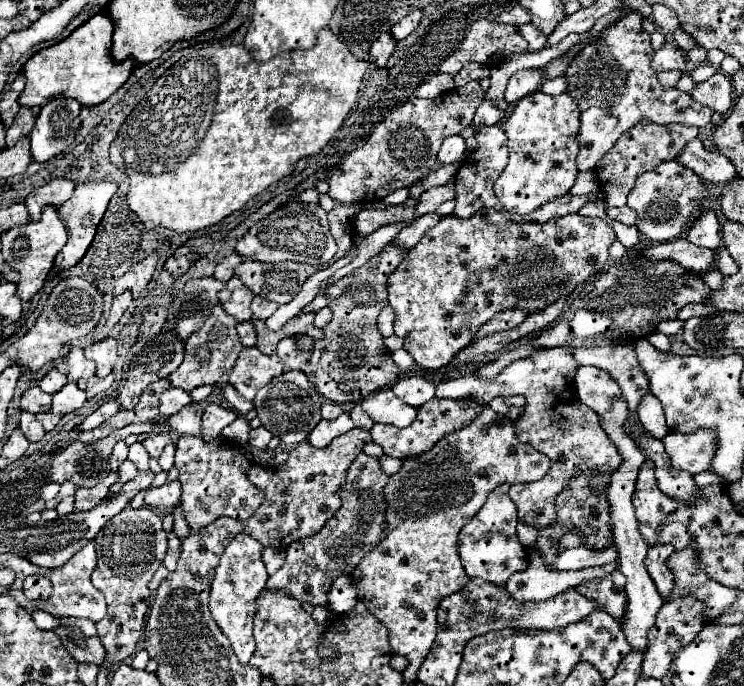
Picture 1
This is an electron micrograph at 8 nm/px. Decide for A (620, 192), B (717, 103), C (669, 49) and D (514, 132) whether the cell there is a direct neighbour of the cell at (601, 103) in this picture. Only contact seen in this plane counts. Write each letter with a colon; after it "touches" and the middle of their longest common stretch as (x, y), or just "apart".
A: touches (636, 124)
B: touches (700, 102)
C: touches (650, 63)
D: touches (578, 128)

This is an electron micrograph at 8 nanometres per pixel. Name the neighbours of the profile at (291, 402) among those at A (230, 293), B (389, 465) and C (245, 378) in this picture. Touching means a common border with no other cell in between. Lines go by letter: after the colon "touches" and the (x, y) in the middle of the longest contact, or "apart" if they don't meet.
A: apart
B: apart
C: touches (266, 384)

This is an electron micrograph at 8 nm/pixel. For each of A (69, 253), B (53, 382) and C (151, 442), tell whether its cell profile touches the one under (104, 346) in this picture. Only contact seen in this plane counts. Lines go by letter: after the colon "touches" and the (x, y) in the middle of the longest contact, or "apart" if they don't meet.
A: apart
B: apart
C: apart

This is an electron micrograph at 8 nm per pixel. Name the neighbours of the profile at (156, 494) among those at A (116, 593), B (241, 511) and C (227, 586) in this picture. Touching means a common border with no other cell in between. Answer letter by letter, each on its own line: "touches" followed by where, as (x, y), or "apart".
A: touches (153, 508)
B: touches (181, 492)
C: apart

